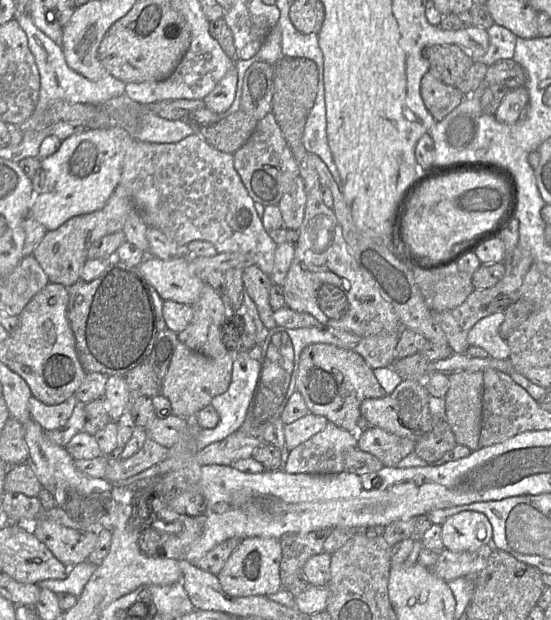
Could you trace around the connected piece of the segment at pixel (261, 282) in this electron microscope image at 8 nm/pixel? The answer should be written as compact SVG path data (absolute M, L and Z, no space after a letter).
M249 264L243 269L243 283L264 326L269 330L277 326L269 301L269 292L273 285L271 275L264 273L257 265Z

